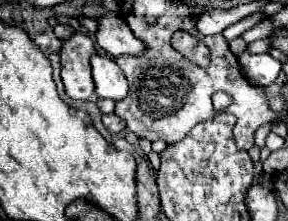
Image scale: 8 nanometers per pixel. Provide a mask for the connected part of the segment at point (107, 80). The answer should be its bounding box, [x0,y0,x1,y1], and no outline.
[91,55,129,101]

